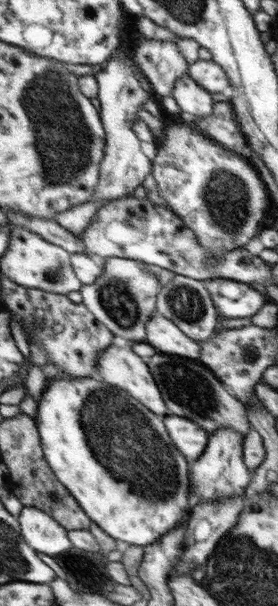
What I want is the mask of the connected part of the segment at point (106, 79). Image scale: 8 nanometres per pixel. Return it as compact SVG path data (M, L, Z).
M120 54L120 58L112 58L105 66L104 71L97 75L101 85L100 97L102 117L108 133L108 147L106 158L102 162L102 183L98 186L98 193L92 201L104 199L118 199L123 195L132 194L134 189L151 173L152 161L145 155L141 147L141 138L134 133L136 113L142 103L148 100L148 93L140 87L138 79L130 69L130 56Z

